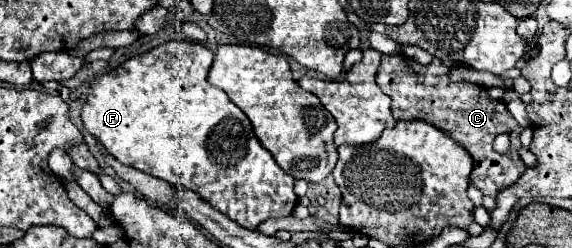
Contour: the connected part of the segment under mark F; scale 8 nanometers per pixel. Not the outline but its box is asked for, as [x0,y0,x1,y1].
[80,41,298,231]

